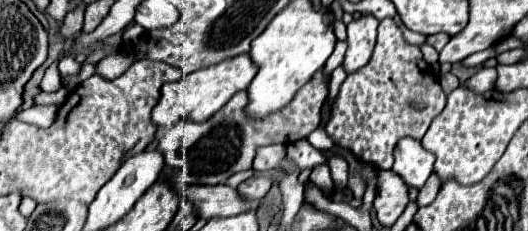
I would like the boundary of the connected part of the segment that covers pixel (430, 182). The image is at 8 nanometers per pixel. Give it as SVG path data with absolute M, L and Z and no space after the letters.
M433 171L431 173L431 177L427 179L427 183L421 187L421 191L419 191L419 197L417 197L417 203L419 203L419 207L423 207L423 205L429 205L435 197L437 197L437 193L439 193L439 187L441 187L441 179L437 177L437 173Z

